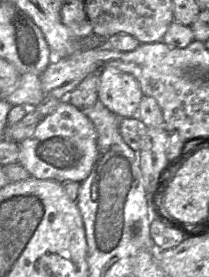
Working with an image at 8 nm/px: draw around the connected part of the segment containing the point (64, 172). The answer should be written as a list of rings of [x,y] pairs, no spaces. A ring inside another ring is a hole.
[[[61,101],[58,108],[41,120],[34,133],[18,143],[19,164],[32,177],[43,180],[82,183],[91,173],[99,150],[97,131],[92,121],[68,101]]]

